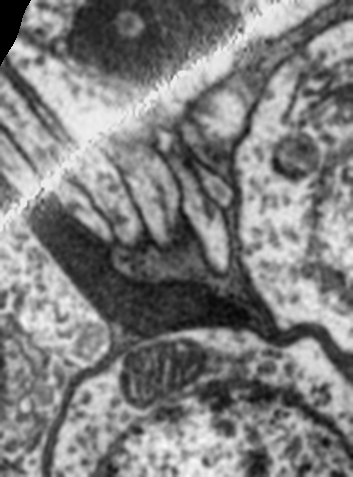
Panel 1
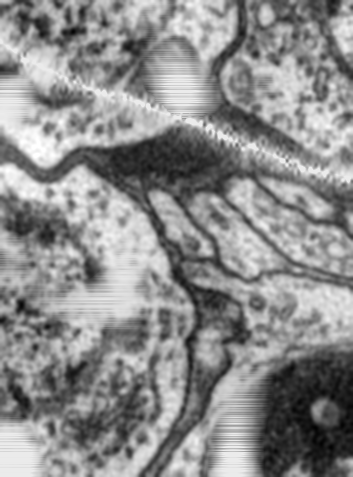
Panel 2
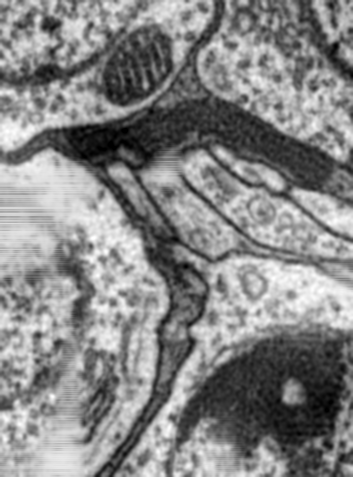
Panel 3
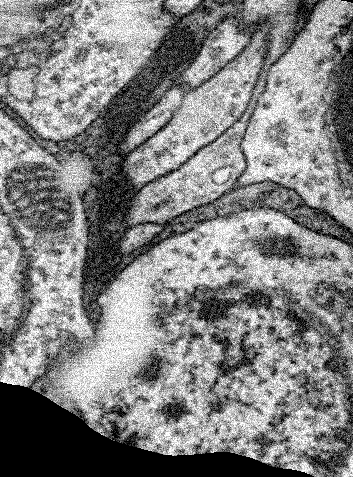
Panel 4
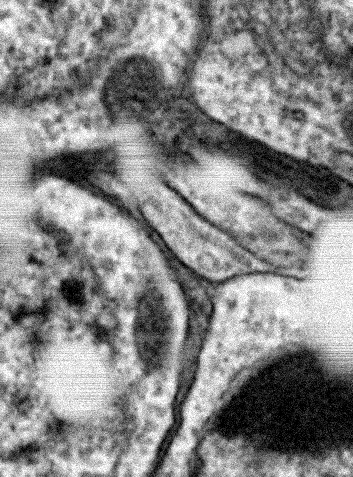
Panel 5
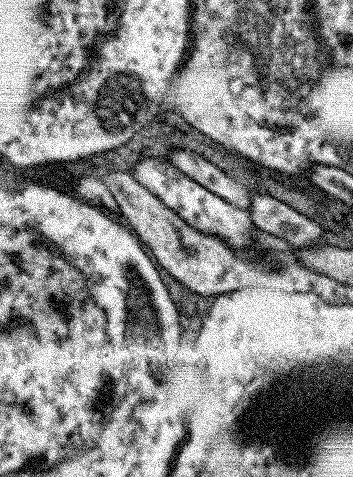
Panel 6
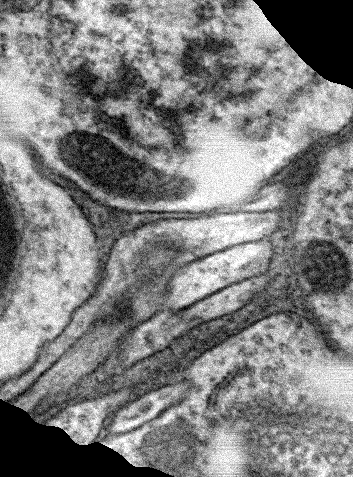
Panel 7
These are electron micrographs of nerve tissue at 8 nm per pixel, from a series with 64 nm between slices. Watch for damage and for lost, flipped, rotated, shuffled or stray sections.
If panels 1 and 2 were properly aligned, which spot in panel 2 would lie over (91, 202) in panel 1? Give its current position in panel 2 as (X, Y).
(302, 216)

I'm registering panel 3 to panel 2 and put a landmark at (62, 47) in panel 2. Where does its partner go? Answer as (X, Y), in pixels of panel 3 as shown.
(41, 34)

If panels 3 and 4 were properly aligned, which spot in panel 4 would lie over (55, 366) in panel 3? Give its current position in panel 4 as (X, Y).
(316, 341)

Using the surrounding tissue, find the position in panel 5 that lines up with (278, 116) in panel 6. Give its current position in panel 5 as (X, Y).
(286, 101)

